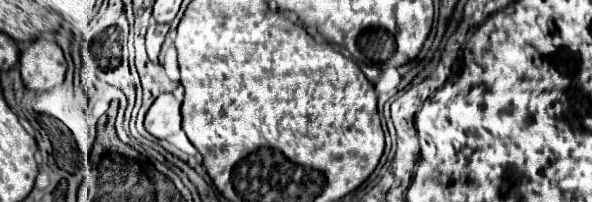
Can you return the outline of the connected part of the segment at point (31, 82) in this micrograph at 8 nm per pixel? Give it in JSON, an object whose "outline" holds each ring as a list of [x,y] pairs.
{"outline":[[[37,39],[21,53],[21,77],[27,89],[47,91],[63,83],[67,61],[55,41]]]}

